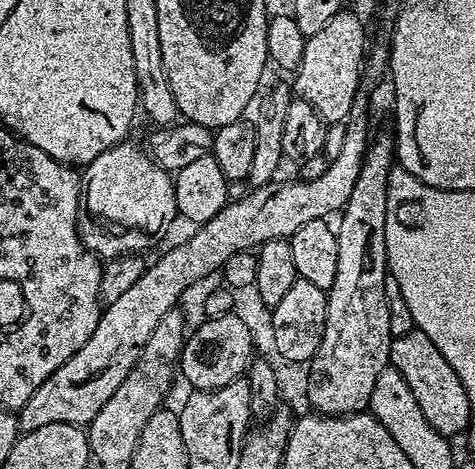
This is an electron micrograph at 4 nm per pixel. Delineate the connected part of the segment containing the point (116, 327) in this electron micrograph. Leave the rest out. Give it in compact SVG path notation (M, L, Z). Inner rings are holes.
M386 38L379 39L376 43L374 40L361 68L359 91L355 95L353 109L346 120L345 145L341 145L341 153L337 153L337 157L328 162L327 171L321 173L321 177L316 179L295 177L292 178L292 183L272 181L254 188L250 192L252 195L247 195L244 199L237 200L236 203L235 200L228 202L227 206L221 209L221 213L217 213L217 217L213 217L207 223L198 224L192 230L195 232L184 243L169 248L152 267L150 264L144 270L143 275L137 277L137 281L133 281L133 285L129 285L129 289L125 289L125 293L121 293L121 297L117 297L117 301L106 304L102 308L97 321L97 329L93 329L93 337L89 337L89 341L85 341L85 345L81 345L81 349L77 349L77 353L73 353L73 357L69 357L69 361L65 361L65 365L61 365L61 369L57 369L57 373L50 375L41 385L41 389L37 389L37 393L33 393L33 397L29 397L29 401L25 401L25 405L19 408L17 418L20 432L42 429L44 425L57 425L58 423L76 425L91 423L97 417L97 413L101 411L101 407L109 400L109 397L112 397L121 383L129 376L130 371L138 361L140 351L149 341L149 337L152 336L157 323L161 321L161 317L164 317L165 313L168 313L179 303L177 302L178 299L198 279L203 279L206 275L213 274L214 271L216 274L223 268L225 261L229 261L229 257L233 257L233 253L258 249L265 241L290 239L293 233L297 233L297 229L301 229L301 225L306 225L309 221L327 219L331 217L331 214L334 216L336 213L342 212L343 206L349 201L349 193L353 193L353 185L357 185L357 173L361 173L363 154L367 152L369 142L369 134L367 135L367 94L374 87L379 87L385 83L390 66L390 42Z

